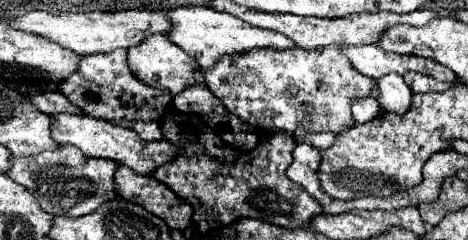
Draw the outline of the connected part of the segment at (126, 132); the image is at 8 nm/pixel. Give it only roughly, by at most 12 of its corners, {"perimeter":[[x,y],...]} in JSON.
{"perimeter":[[52,116],[52,138],[138,174],[172,162],[170,142],[90,116]]}

